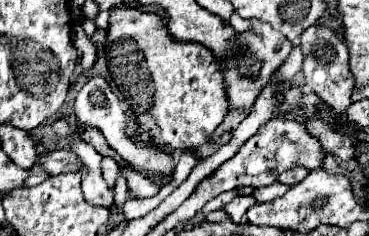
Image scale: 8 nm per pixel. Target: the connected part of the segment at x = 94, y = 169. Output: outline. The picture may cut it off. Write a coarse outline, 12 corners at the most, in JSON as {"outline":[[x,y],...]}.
{"outline":[[66,120],[54,126],[84,164],[82,192],[92,206],[110,208],[112,188],[104,182],[102,156],[70,130]]}

